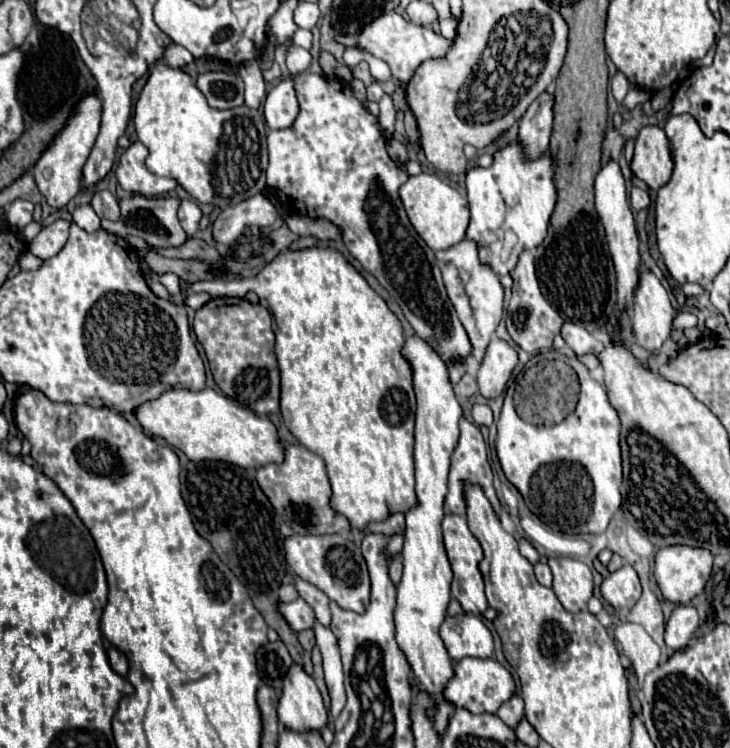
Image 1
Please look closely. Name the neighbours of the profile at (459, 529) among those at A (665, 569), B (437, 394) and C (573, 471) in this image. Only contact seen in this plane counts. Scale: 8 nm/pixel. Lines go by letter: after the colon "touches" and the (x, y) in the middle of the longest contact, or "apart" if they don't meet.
A: apart
B: touches (447, 556)
C: apart

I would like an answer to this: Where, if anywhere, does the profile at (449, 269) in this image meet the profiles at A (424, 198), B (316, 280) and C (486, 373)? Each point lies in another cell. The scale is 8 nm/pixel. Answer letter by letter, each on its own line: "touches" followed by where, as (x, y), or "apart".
A: touches (450, 245)
B: apart
C: touches (487, 348)

